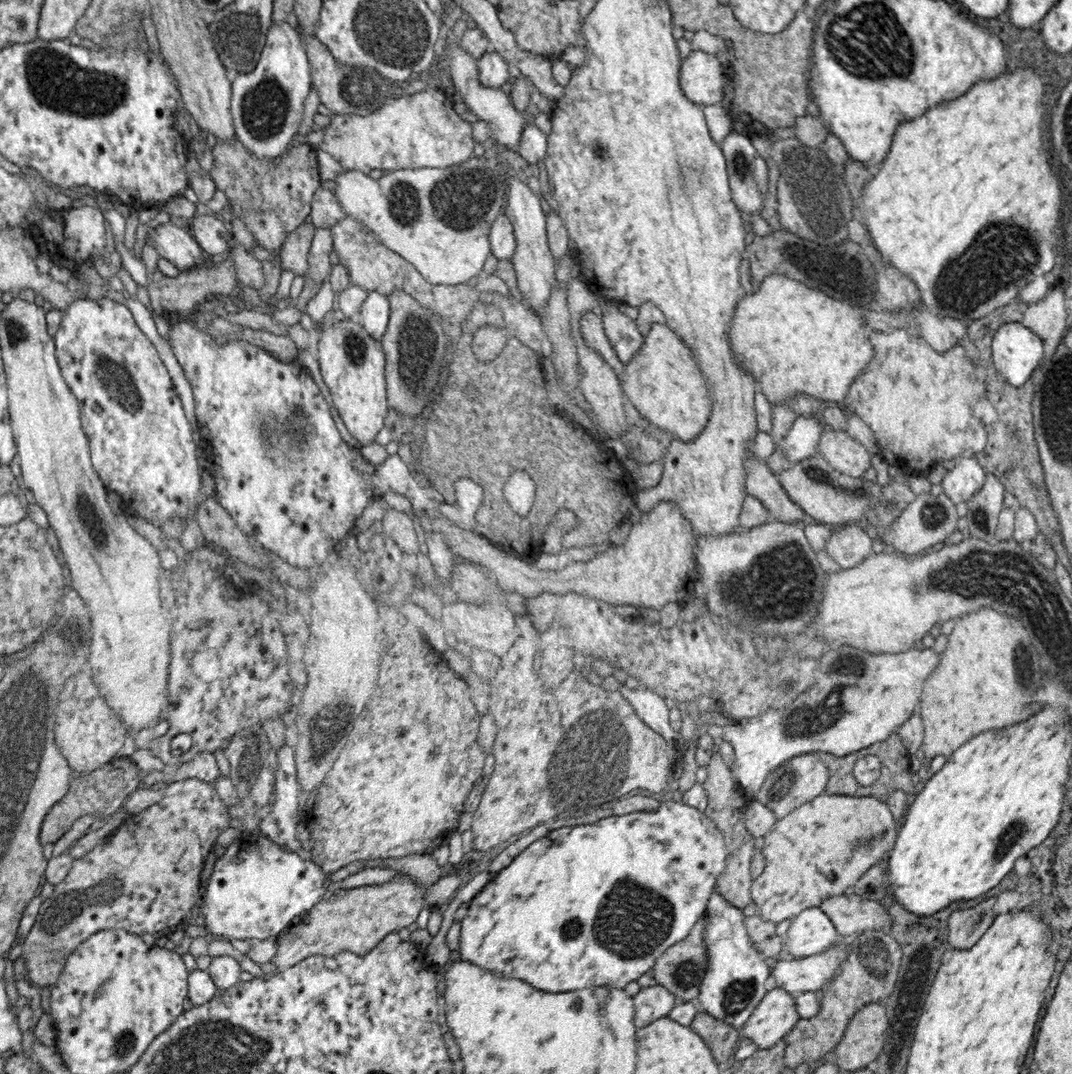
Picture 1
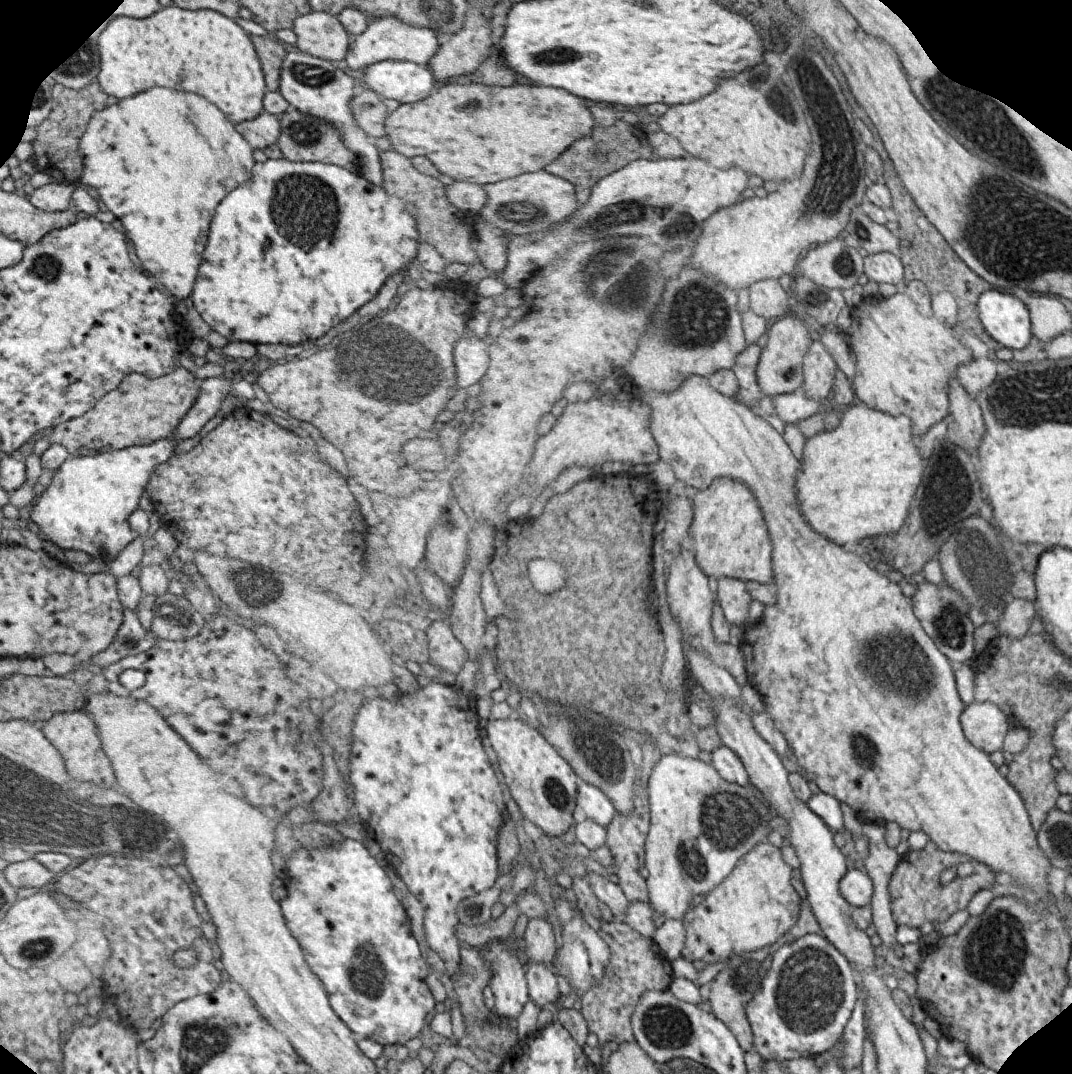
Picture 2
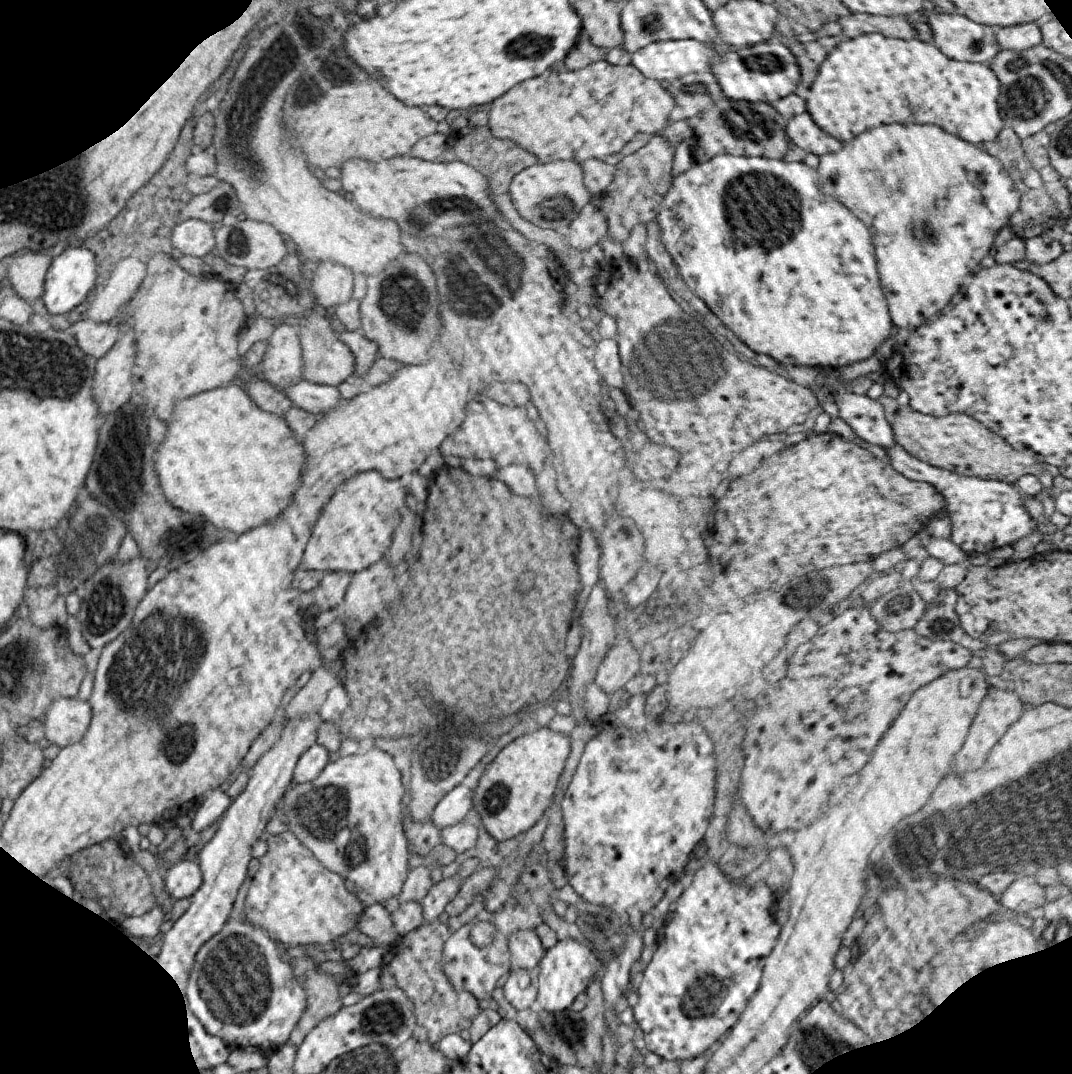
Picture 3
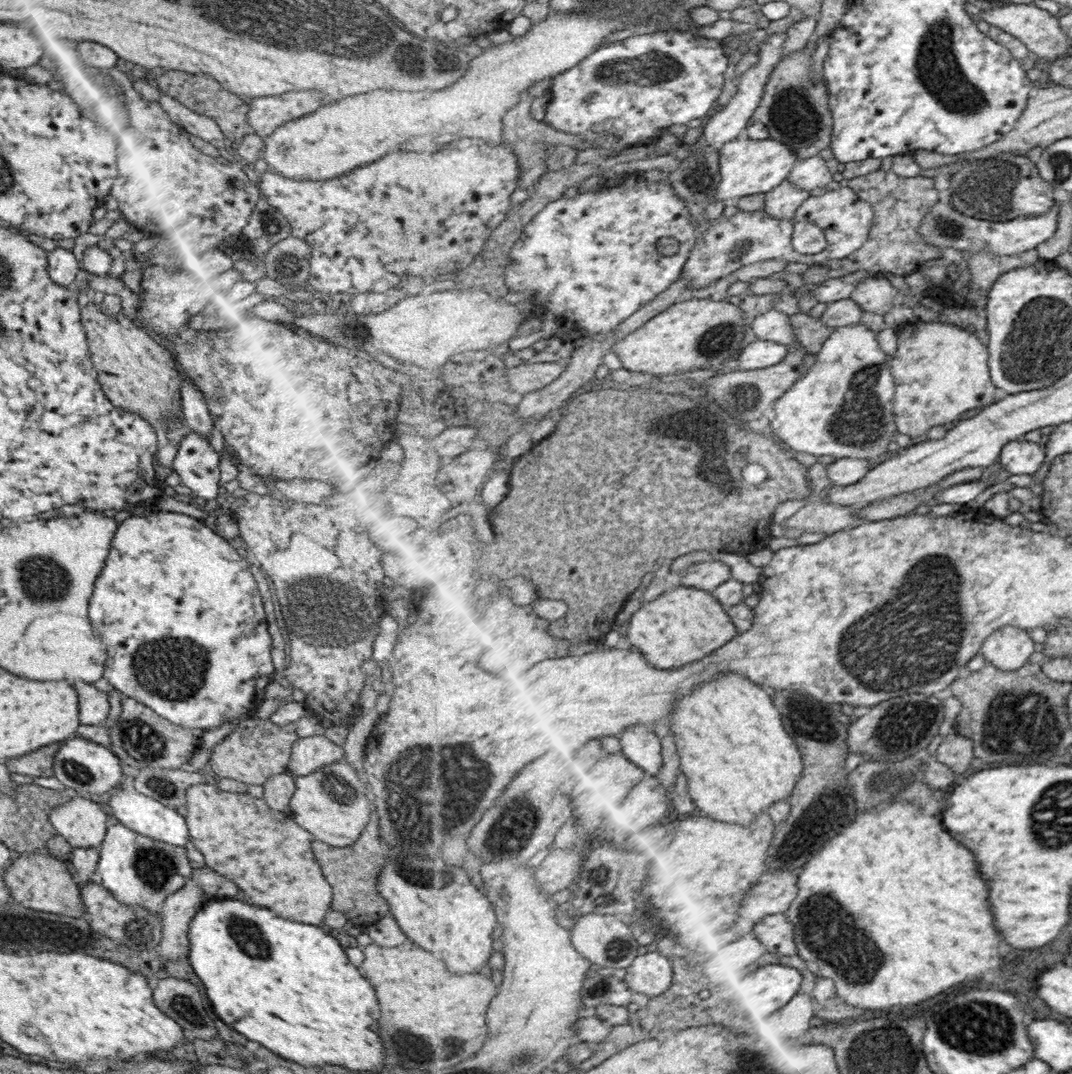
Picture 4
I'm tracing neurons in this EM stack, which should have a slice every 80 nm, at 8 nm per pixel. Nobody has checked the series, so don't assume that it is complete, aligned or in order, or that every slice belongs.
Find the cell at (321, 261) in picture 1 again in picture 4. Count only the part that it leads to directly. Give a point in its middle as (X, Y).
(832, 291)

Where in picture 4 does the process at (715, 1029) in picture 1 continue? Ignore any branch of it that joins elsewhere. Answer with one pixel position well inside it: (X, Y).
(39, 763)

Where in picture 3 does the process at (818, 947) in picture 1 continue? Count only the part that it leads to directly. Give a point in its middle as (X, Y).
(670, 59)

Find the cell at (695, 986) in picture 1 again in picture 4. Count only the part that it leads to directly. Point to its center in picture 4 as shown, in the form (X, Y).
(141, 739)

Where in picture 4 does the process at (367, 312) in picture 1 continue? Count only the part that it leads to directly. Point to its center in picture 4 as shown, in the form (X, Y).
(762, 354)

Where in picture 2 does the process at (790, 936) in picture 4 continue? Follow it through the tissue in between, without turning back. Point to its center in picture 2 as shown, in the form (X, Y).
(974, 378)

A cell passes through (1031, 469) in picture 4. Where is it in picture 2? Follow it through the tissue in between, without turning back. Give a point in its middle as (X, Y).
(858, 889)

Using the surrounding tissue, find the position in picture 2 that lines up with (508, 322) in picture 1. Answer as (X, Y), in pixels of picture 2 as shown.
(666, 692)

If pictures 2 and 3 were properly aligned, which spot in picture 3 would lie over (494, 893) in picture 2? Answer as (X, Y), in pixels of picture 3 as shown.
(572, 898)

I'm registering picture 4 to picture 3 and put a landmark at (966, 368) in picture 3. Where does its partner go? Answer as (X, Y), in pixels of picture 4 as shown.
(85, 448)

